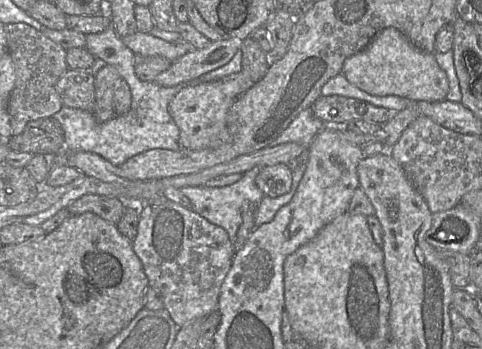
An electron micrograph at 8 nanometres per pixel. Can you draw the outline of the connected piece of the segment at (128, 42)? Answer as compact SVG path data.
M139 31L123 37L122 41L136 56L162 56L171 62L195 50L187 41L167 42Z

